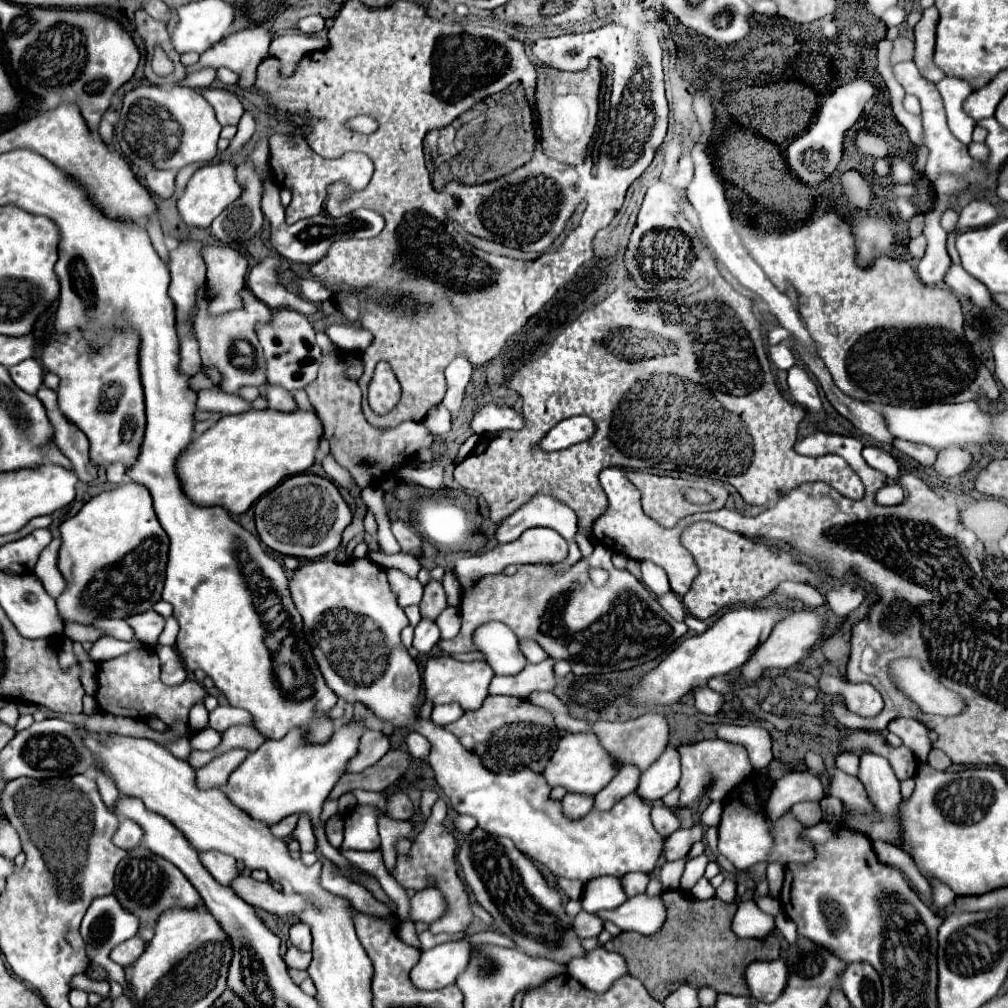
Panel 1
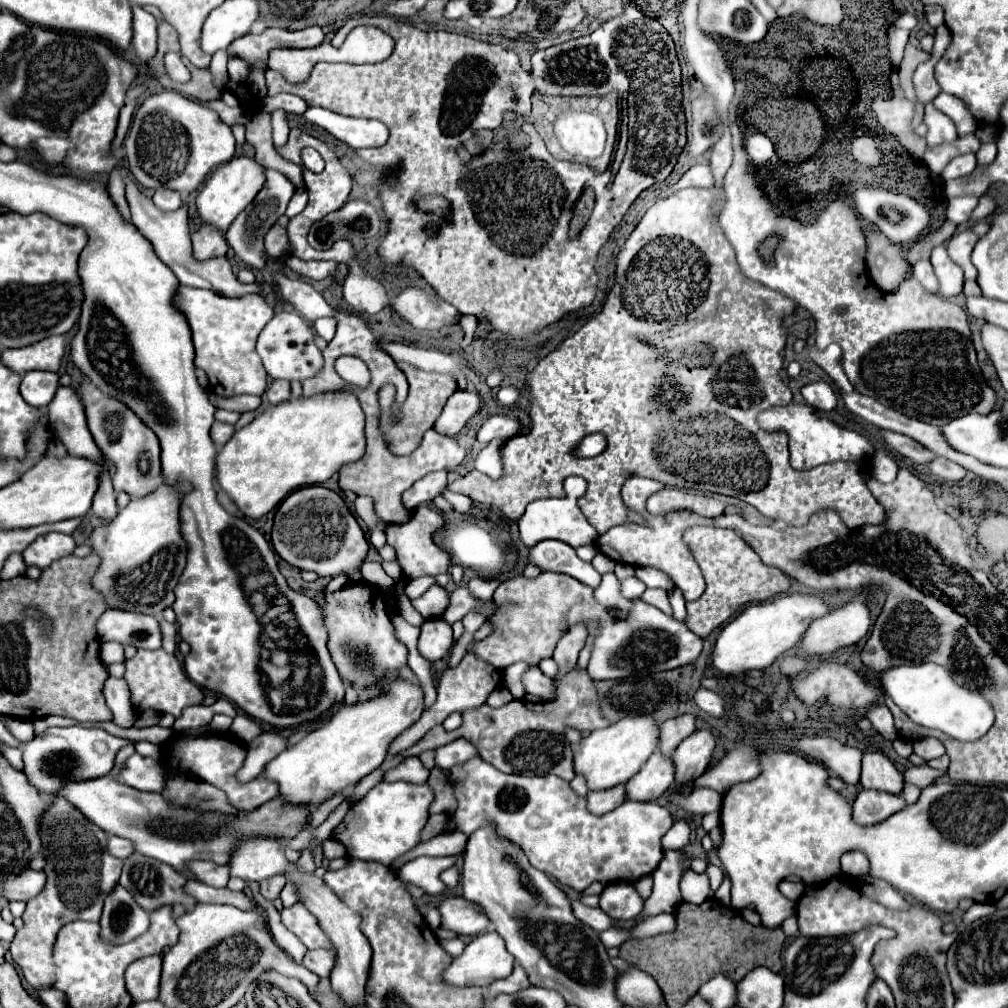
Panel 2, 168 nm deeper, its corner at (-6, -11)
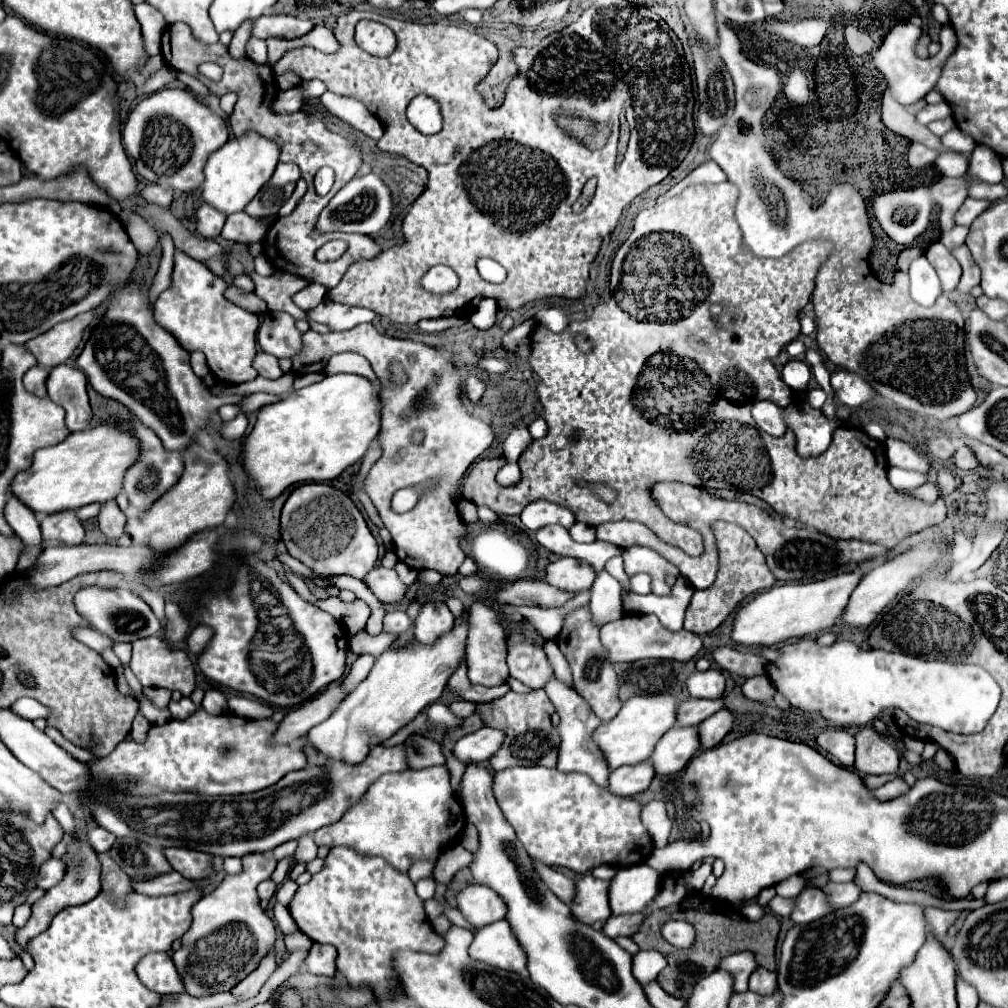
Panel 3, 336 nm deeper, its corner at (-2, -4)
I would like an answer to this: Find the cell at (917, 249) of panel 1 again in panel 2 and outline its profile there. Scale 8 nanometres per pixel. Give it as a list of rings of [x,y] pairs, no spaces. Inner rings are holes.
[[[918,260],[914,266],[912,266],[912,276],[918,278],[918,282],[928,290],[928,292],[936,292],[938,290],[938,282],[936,282],[936,276],[934,276],[934,270],[932,270],[932,264],[930,260]]]

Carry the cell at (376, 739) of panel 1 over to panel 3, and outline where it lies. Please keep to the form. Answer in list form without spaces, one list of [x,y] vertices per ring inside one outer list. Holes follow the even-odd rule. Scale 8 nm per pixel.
[[[474,601],[472,607],[468,609],[470,615],[470,635],[468,635],[468,655],[466,655],[466,663],[468,663],[468,677],[474,685],[502,685],[508,681],[510,673],[508,673],[508,665],[506,665],[506,639],[508,633],[500,621],[500,615],[488,607],[482,605],[480,601]]]

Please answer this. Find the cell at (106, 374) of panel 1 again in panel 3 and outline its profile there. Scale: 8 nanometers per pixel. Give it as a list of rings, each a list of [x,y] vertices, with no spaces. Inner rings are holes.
[[[134,423],[134,433],[140,439],[142,451],[140,451],[140,461],[126,471],[124,495],[128,497],[128,501],[134,509],[140,509],[144,513],[158,501],[158,497],[162,497],[166,491],[170,491],[178,483],[178,479],[184,471],[184,463],[180,459],[180,451],[166,451],[162,447],[162,441],[156,437],[156,433],[152,429],[144,427],[142,423]]]

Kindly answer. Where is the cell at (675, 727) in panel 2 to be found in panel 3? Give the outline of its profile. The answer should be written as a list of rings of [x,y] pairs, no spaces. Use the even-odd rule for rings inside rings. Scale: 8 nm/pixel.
[[[686,699],[678,707],[678,723],[676,725],[700,725],[710,715],[724,709],[724,699],[718,701],[712,699]]]

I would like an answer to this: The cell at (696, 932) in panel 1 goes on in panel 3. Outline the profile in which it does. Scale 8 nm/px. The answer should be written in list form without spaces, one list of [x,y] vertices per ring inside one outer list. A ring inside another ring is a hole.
[[[706,897],[706,901],[696,911],[684,911],[684,909],[678,909],[674,913],[666,913],[662,909],[652,911],[652,915],[644,919],[638,933],[632,939],[640,945],[640,949],[660,951],[668,959],[668,967],[664,967],[664,971],[658,975],[658,985],[666,993],[686,999],[692,993],[696,981],[700,981],[702,977],[712,973],[726,955],[732,955],[736,951],[752,951],[756,955],[756,961],[760,963],[760,967],[774,971],[776,969],[778,933],[780,933],[780,919],[776,915],[766,913],[760,921],[748,921],[734,905],[720,901],[720,899]],[[670,919],[682,919],[696,927],[694,947],[676,949],[668,941],[664,941],[664,937],[660,935],[660,927]]]

